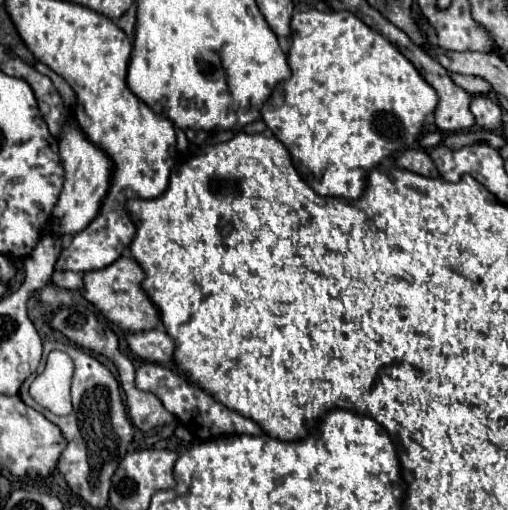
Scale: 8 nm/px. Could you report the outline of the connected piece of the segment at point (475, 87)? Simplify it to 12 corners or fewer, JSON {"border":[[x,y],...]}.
{"border":[[450,74],[468,94],[488,94],[492,88],[478,76]]}

